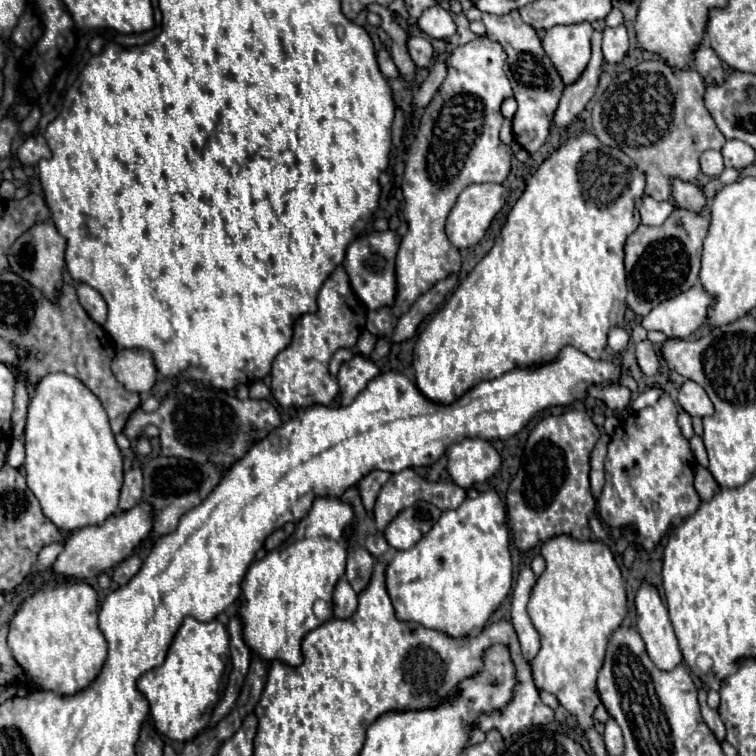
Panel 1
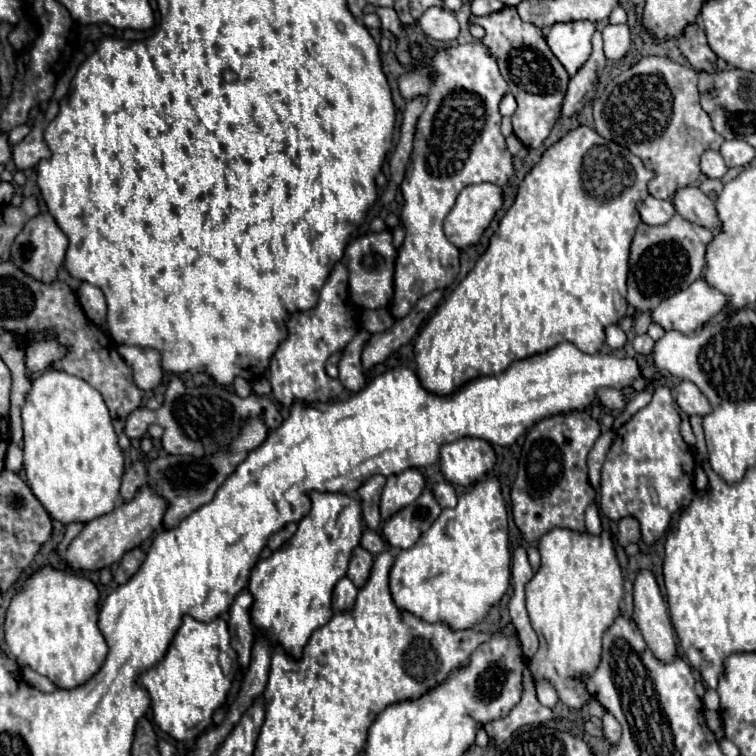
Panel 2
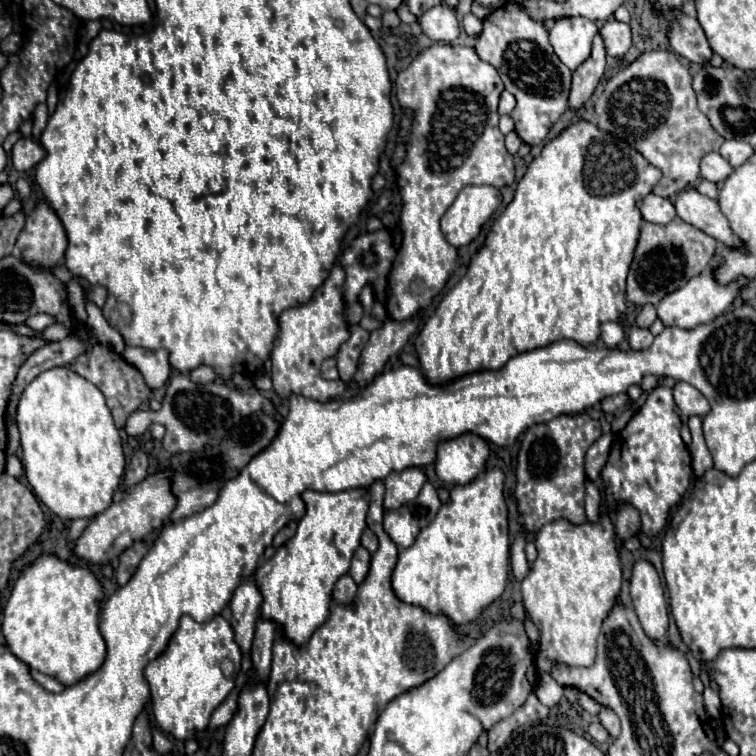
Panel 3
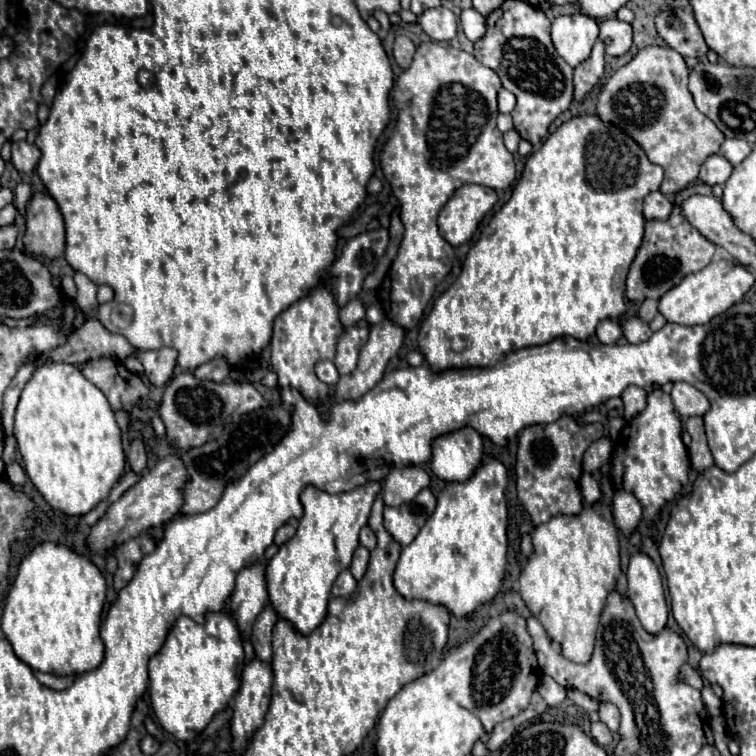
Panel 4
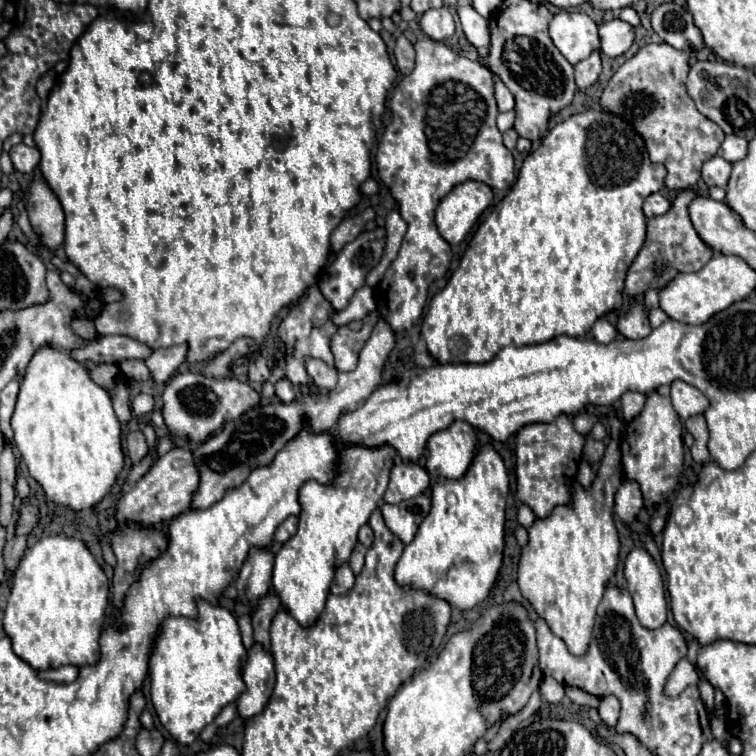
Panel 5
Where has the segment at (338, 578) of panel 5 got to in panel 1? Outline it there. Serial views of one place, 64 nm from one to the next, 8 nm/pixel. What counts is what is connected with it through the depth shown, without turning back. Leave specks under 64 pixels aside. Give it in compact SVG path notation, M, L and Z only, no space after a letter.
M338 582L334 590L334 604L332 604L334 616L346 620L356 612L356 608L358 608L358 596L352 590L352 586L348 582Z

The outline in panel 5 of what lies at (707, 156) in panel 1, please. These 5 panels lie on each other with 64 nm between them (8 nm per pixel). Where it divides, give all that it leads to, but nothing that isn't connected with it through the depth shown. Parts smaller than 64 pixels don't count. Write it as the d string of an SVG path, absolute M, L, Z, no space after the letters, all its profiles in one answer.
M714 156L702 166L702 180L706 182L706 186L720 186L720 188L724 188L728 184L730 170L732 170L730 162L726 162L720 156Z

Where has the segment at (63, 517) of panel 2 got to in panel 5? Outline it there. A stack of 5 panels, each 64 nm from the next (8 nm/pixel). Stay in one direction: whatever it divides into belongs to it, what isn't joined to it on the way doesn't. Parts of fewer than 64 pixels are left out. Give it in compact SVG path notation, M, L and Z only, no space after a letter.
M44 346L32 356L20 384L16 410L12 414L12 430L14 442L28 466L30 476L42 486L52 502L68 506L76 512L88 510L96 502L100 502L110 492L124 466L120 422L116 420L108 392L94 384L88 376L88 370L82 364L74 362L66 350Z

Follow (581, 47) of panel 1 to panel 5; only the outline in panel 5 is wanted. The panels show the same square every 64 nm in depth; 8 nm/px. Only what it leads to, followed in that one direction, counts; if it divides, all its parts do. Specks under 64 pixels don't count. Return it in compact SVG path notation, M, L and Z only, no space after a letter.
M580 12L556 14L550 22L550 38L570 64L578 64L600 46L598 24Z

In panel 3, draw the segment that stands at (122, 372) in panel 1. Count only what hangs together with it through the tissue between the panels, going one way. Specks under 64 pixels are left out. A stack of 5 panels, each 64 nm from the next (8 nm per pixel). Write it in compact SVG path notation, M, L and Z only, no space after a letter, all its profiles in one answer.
M124 348L124 360L128 360L132 366L140 370L144 376L144 382L148 388L160 388L170 376L170 364L168 364L168 352L166 350L146 350L146 348Z

